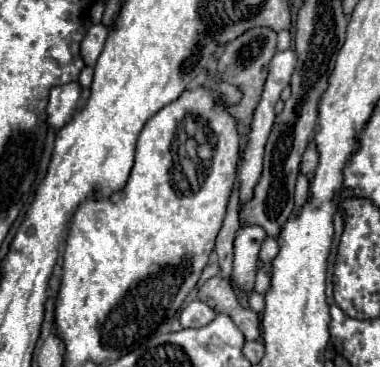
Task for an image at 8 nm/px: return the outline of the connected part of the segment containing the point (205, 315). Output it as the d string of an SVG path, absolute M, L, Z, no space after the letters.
M192 300L188 306L182 308L180 324L182 328L200 328L206 326L210 320L214 320L214 316L216 312L208 304L202 304L200 300Z

